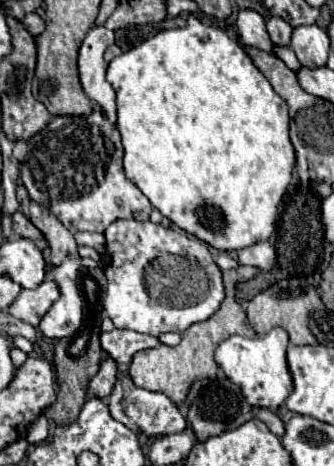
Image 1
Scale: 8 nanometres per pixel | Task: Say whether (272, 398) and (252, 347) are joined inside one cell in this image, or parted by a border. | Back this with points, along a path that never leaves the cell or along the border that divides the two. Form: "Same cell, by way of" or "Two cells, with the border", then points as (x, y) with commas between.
Same cell, by way of (268, 382), (260, 376)

